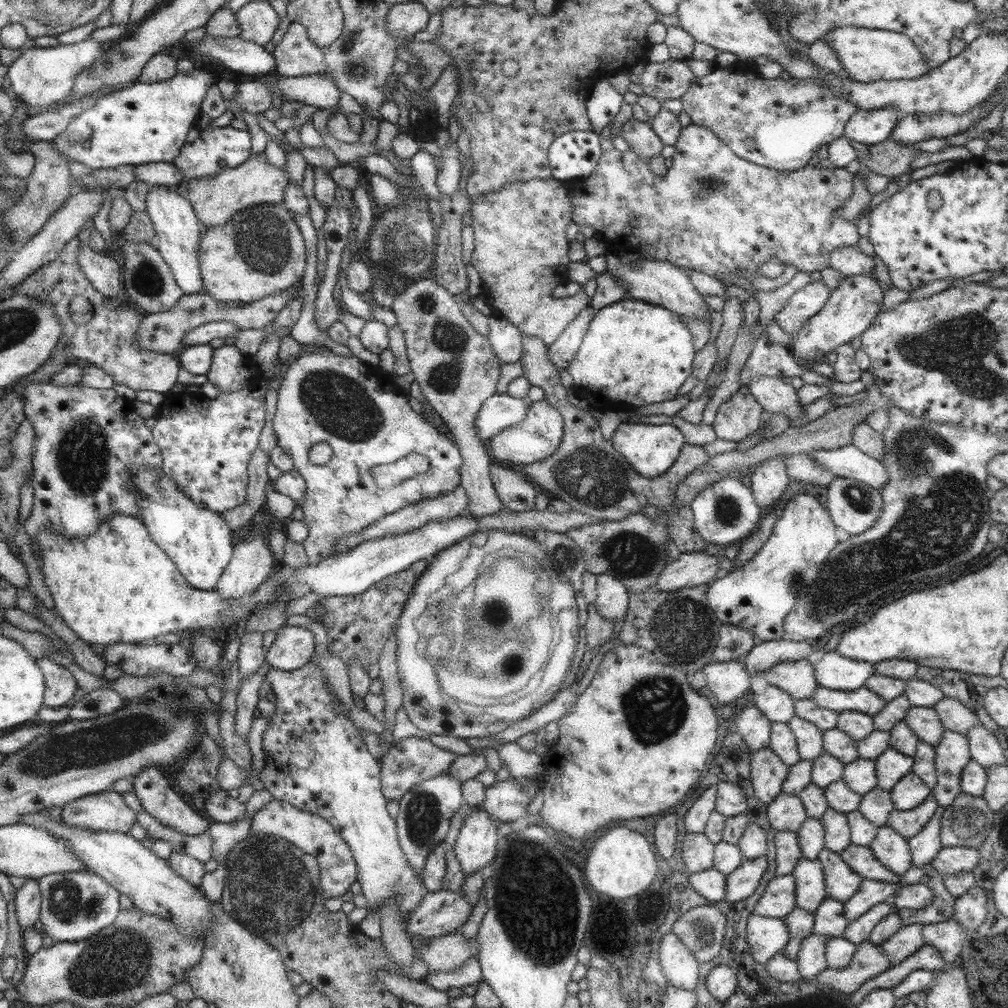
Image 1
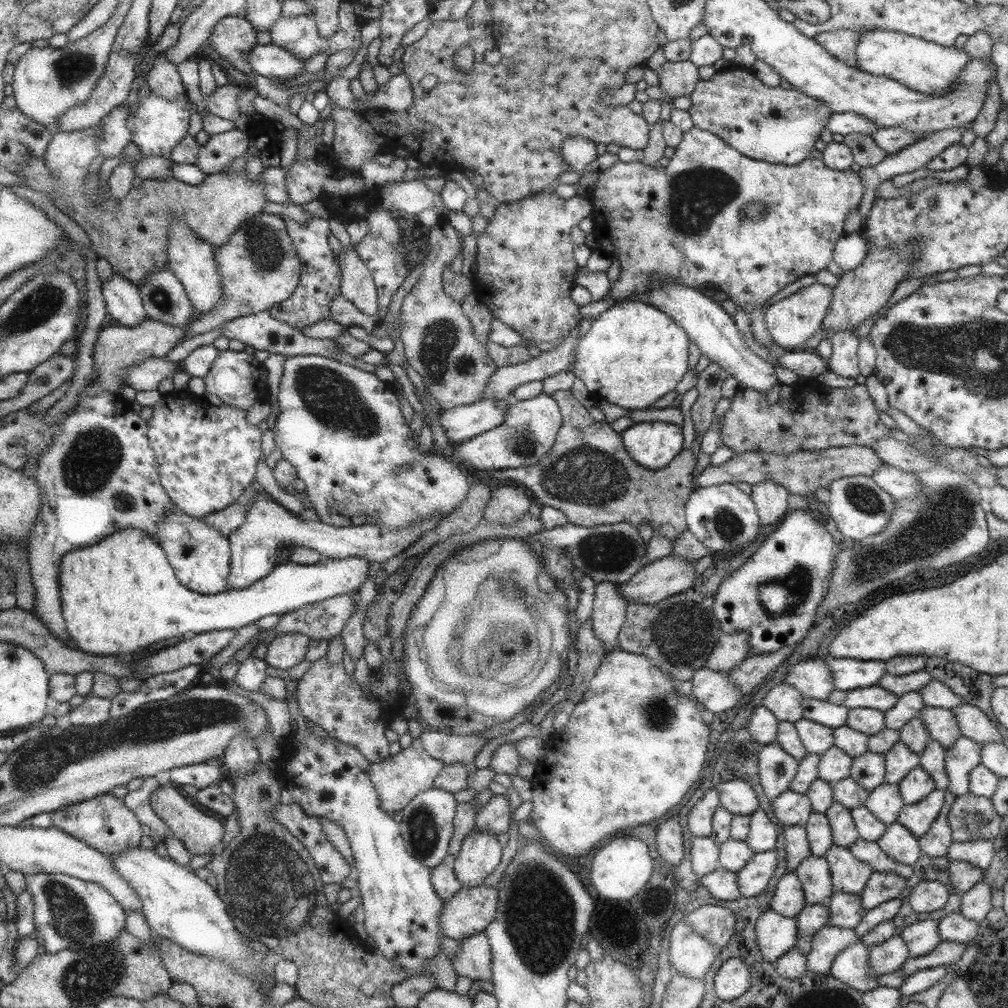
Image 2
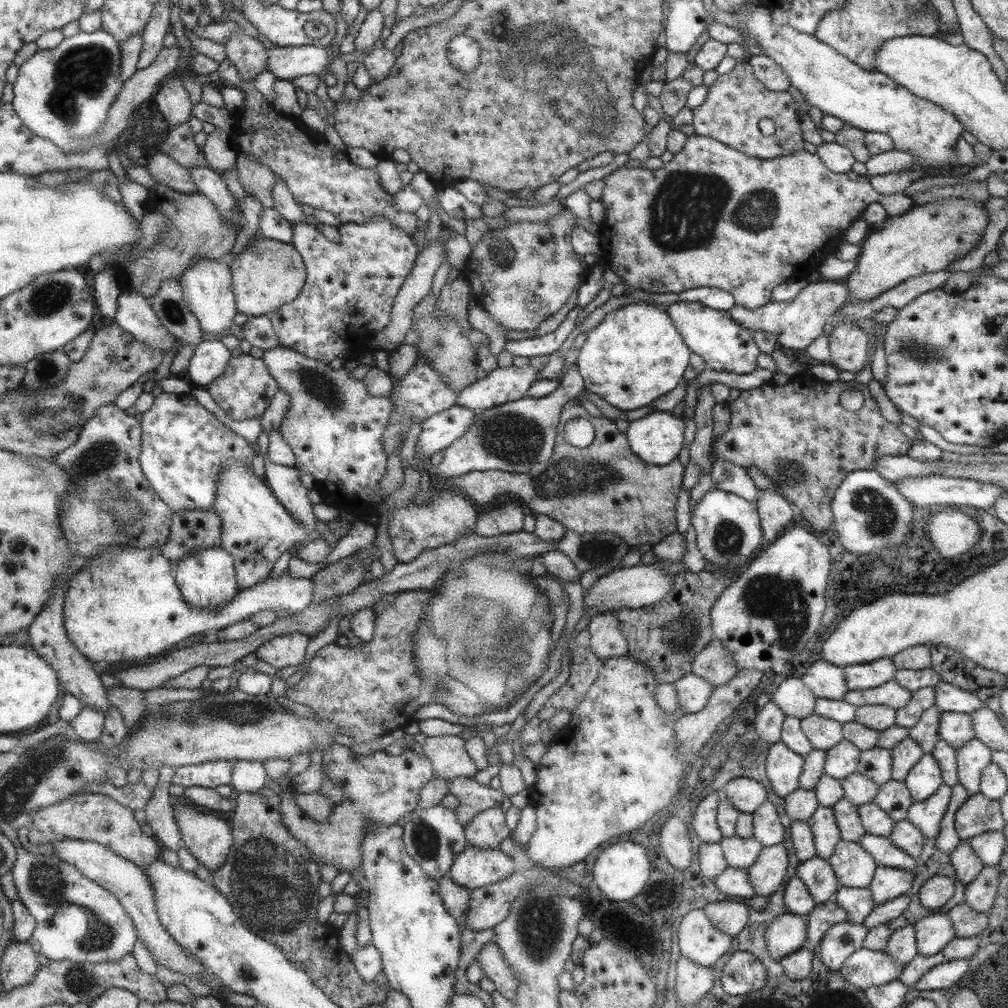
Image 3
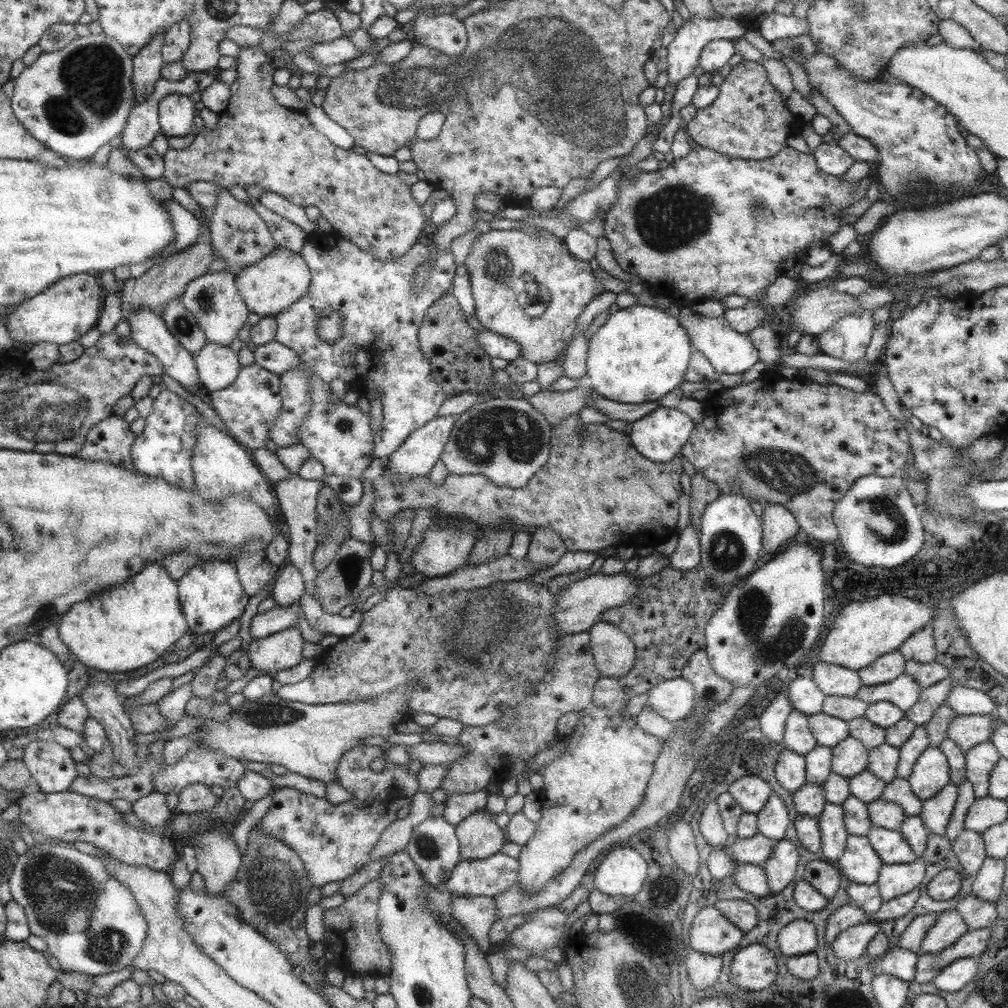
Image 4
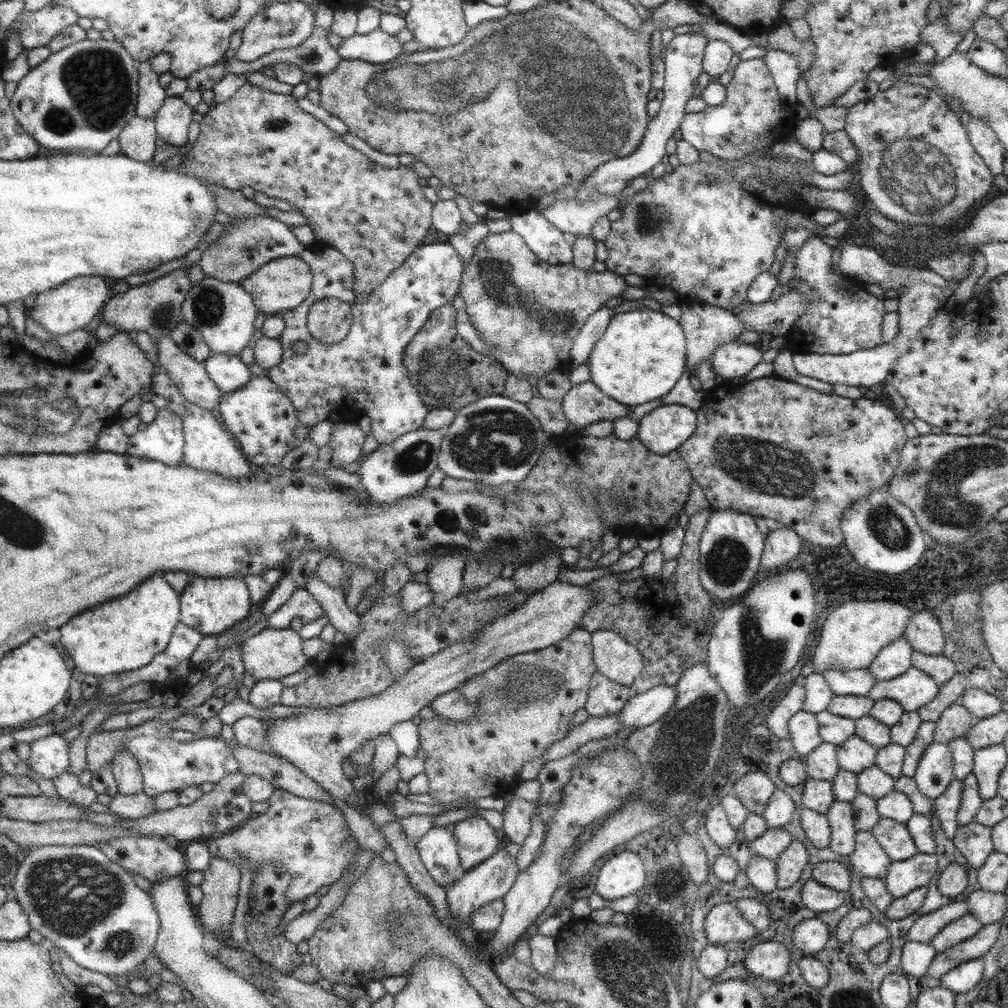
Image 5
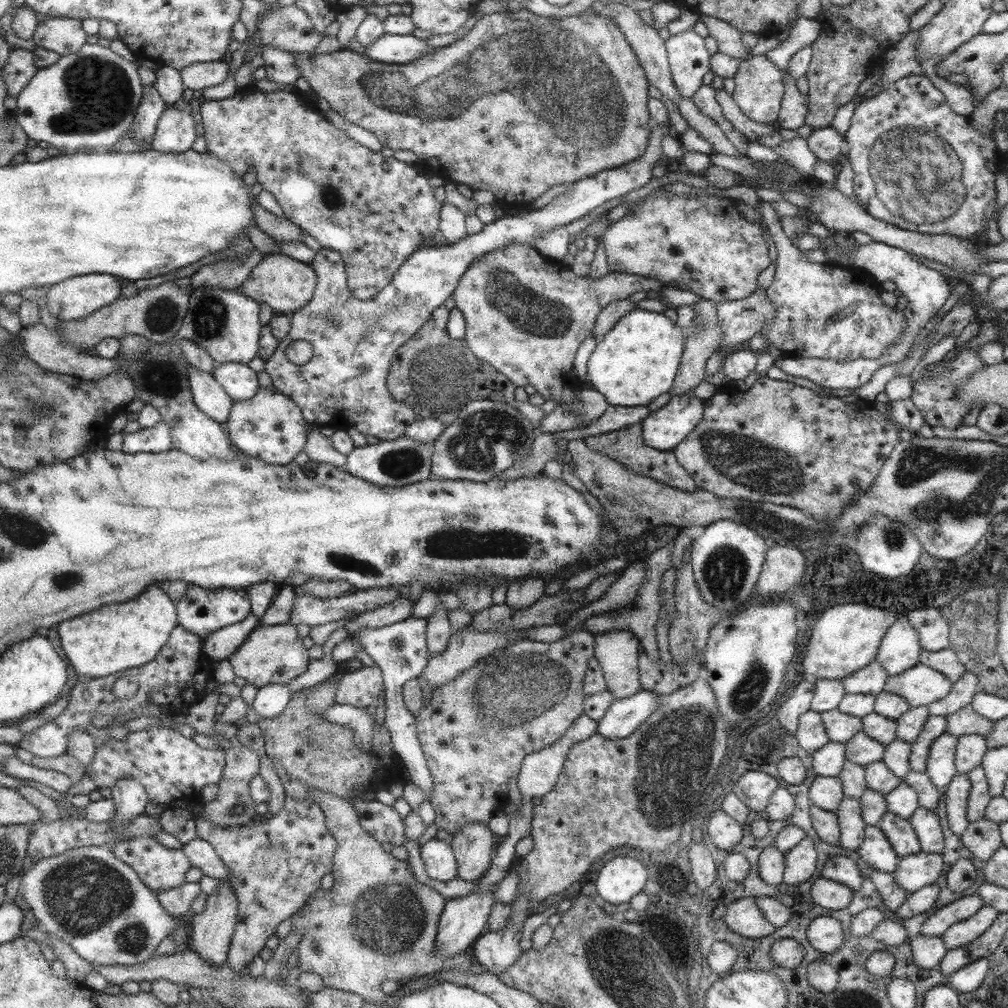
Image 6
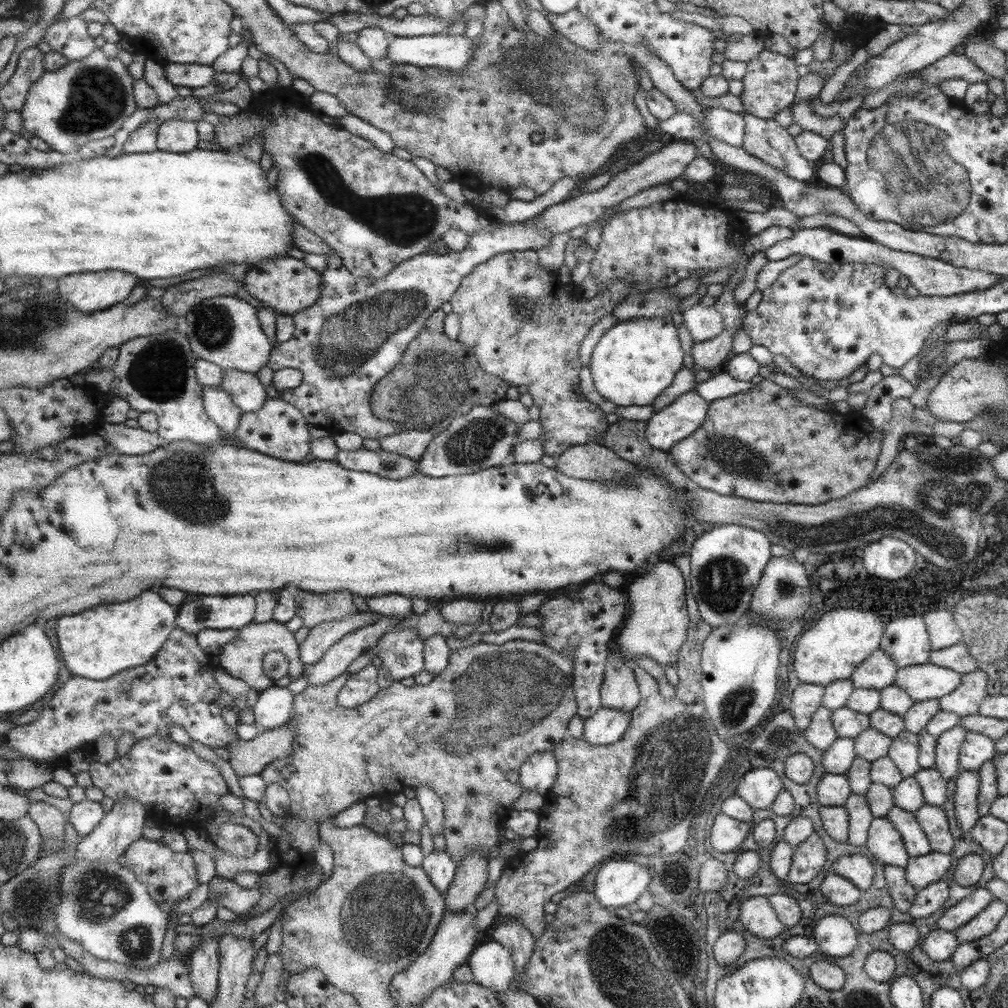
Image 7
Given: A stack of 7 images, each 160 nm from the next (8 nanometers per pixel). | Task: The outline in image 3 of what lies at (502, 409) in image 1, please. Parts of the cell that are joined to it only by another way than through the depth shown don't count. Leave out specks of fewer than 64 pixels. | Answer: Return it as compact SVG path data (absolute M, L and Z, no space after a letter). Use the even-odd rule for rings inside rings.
M454 404L440 413L433 414L421 423L415 450L430 458L431 454L447 449L472 425L477 411Z

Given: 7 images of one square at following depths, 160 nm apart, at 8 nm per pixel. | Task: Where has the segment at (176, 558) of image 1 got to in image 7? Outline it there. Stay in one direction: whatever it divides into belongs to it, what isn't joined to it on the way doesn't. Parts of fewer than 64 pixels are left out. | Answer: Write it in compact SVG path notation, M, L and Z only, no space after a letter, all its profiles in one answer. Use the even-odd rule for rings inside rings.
M187 593L184 603L178 608L177 624L189 634L199 634L206 628L215 630L241 629L251 624L256 617L257 601L254 594L201 595Z

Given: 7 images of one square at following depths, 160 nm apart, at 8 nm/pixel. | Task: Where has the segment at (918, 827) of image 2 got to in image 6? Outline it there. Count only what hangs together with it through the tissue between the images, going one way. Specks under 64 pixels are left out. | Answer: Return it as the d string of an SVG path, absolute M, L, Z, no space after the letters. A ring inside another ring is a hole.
M957 773L947 784L945 791L945 813L951 833L961 837L969 822L965 819L967 812L967 795L969 795L969 779L967 774Z

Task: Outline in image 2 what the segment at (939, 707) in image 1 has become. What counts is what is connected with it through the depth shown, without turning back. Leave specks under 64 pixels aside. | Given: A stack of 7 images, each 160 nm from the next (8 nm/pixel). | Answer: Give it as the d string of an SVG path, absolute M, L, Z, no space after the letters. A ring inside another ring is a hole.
M959 703L950 711L955 717L961 737L970 738L978 744L983 744L984 742L1002 742L1001 735L995 729L993 721L989 720L975 706L967 703Z

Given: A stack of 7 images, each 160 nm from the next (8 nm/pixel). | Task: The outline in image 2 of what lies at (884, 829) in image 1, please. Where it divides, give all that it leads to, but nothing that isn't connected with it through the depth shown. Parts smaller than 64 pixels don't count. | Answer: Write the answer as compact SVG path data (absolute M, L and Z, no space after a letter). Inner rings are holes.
M897 822L886 825L885 833L876 842L885 855L905 866L912 867L921 855L918 838Z

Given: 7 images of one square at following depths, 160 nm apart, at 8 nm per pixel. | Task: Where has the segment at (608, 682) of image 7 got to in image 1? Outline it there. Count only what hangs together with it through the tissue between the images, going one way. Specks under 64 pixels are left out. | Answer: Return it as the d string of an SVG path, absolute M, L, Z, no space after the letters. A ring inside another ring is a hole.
M609 574L596 576L594 605L601 617L618 621L628 607L628 590Z

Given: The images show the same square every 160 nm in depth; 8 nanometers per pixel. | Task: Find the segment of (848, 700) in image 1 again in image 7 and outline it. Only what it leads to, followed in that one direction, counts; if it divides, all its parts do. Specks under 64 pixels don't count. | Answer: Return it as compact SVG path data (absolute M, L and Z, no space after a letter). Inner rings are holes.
M933 663L906 666L896 672L893 684L903 689L914 702L941 698L953 692L961 682L961 675Z

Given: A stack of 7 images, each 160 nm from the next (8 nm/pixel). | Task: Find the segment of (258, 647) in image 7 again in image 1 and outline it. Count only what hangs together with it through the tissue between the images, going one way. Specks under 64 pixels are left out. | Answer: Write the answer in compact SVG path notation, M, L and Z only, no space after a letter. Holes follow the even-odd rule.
M285 625L277 631L275 641L267 650L266 660L272 668L294 671L312 662L315 648L317 642L313 632Z

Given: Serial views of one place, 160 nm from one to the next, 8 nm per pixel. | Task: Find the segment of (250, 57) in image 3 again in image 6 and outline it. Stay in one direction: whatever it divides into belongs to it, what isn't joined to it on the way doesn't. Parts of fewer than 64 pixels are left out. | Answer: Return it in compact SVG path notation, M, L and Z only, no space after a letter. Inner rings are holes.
M251 86L235 92L232 97L227 97L220 101L205 100L200 105L200 110L204 123L206 152L212 154L215 158L220 158L223 162L228 162L237 175L245 176L253 168L256 172L256 180L262 185L263 189L272 193L289 220L298 224L301 229L314 237L322 247L336 250L339 254L342 254L348 270L349 287L353 291L353 295L357 296L357 299L361 301L369 301L369 299L373 299L377 295L377 292L384 290L385 286L388 286L389 282L392 281L392 276L398 272L400 266L408 260L409 256L416 250L421 250L421 247L429 245L433 234L437 234L440 229L440 210L445 201L441 202L441 198L437 198L437 190L433 190L433 188L438 181L431 178L433 176L426 167L419 163L401 162L401 158L385 158L385 154L381 154L381 149L369 150L369 146L362 146L361 142L356 142L349 138L345 132L329 123L323 117L323 113L319 114L319 112L303 106L299 96L295 96L295 91L263 92Z

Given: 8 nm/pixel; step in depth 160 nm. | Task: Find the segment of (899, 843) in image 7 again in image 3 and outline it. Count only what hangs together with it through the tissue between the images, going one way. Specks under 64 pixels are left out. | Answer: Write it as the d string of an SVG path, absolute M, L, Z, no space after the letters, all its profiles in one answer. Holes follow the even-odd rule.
M840 841L834 848L833 854L826 859L836 873L839 887L868 888L874 877L875 870L879 868L874 858L868 854L860 844Z

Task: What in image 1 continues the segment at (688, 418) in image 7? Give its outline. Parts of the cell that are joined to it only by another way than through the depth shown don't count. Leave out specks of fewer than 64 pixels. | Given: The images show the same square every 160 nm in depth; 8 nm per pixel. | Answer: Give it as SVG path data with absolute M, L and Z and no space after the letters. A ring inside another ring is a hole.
M621 423L617 426L610 442L627 459L632 470L643 478L660 477L663 473L667 473L668 469L675 464L681 448L687 444L681 432L672 424L655 426L653 424Z

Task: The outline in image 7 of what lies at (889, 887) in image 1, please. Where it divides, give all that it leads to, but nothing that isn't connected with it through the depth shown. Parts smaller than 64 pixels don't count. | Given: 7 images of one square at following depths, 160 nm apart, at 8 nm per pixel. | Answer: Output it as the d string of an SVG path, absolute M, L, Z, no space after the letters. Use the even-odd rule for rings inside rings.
M932 852L920 857L909 857L904 866L905 880L916 890L924 889L933 882L941 881L949 868L953 867L952 857Z

